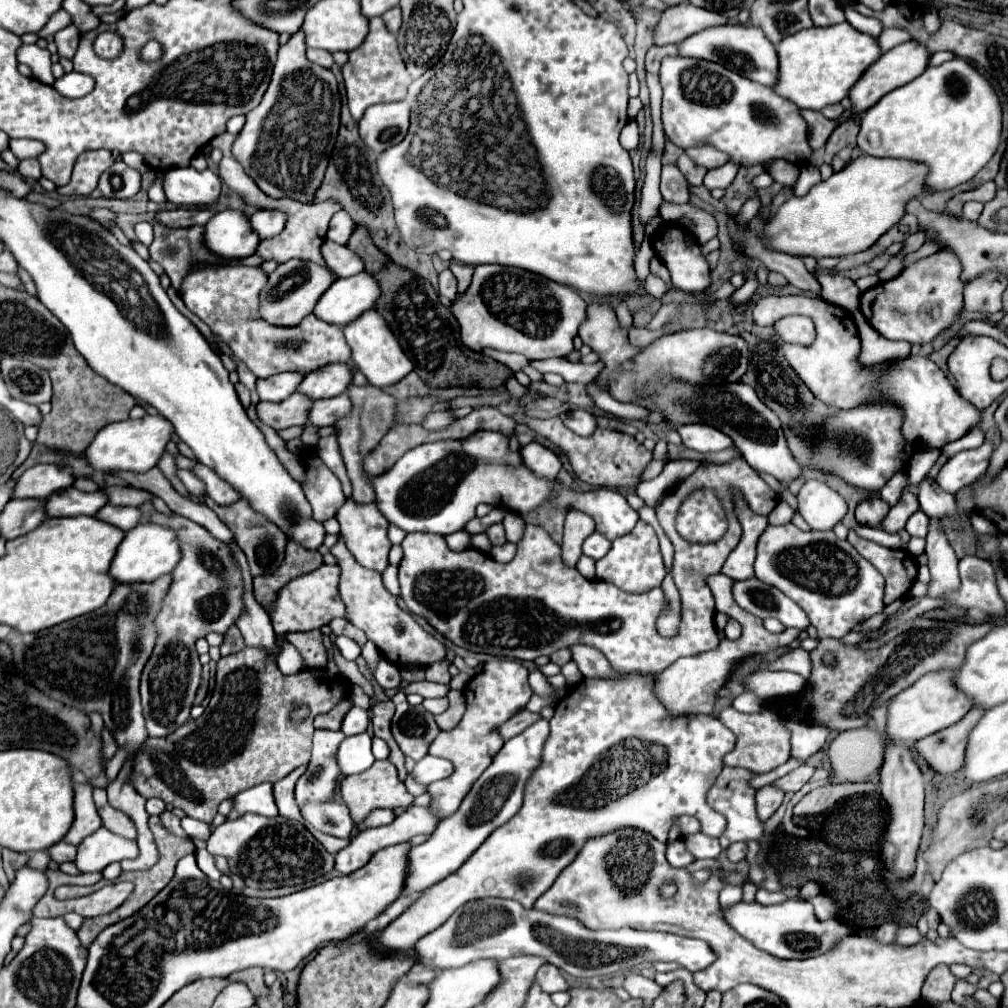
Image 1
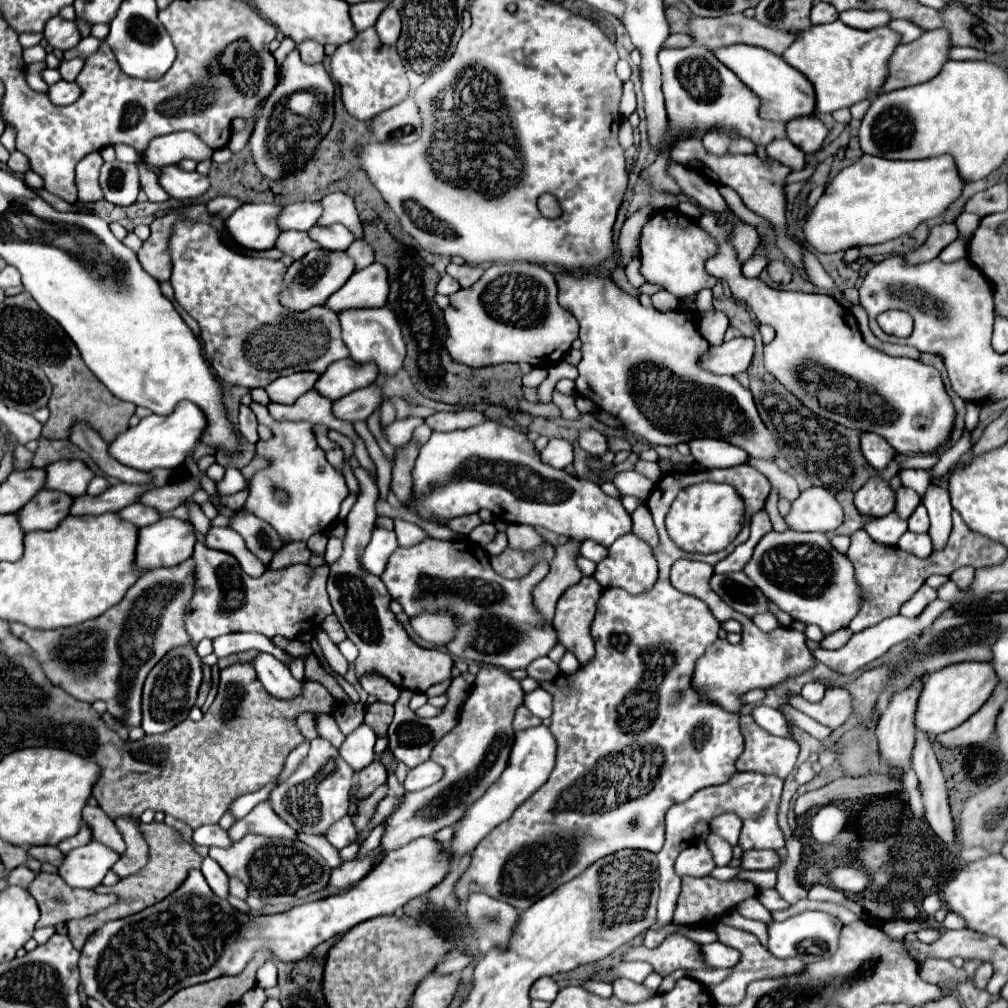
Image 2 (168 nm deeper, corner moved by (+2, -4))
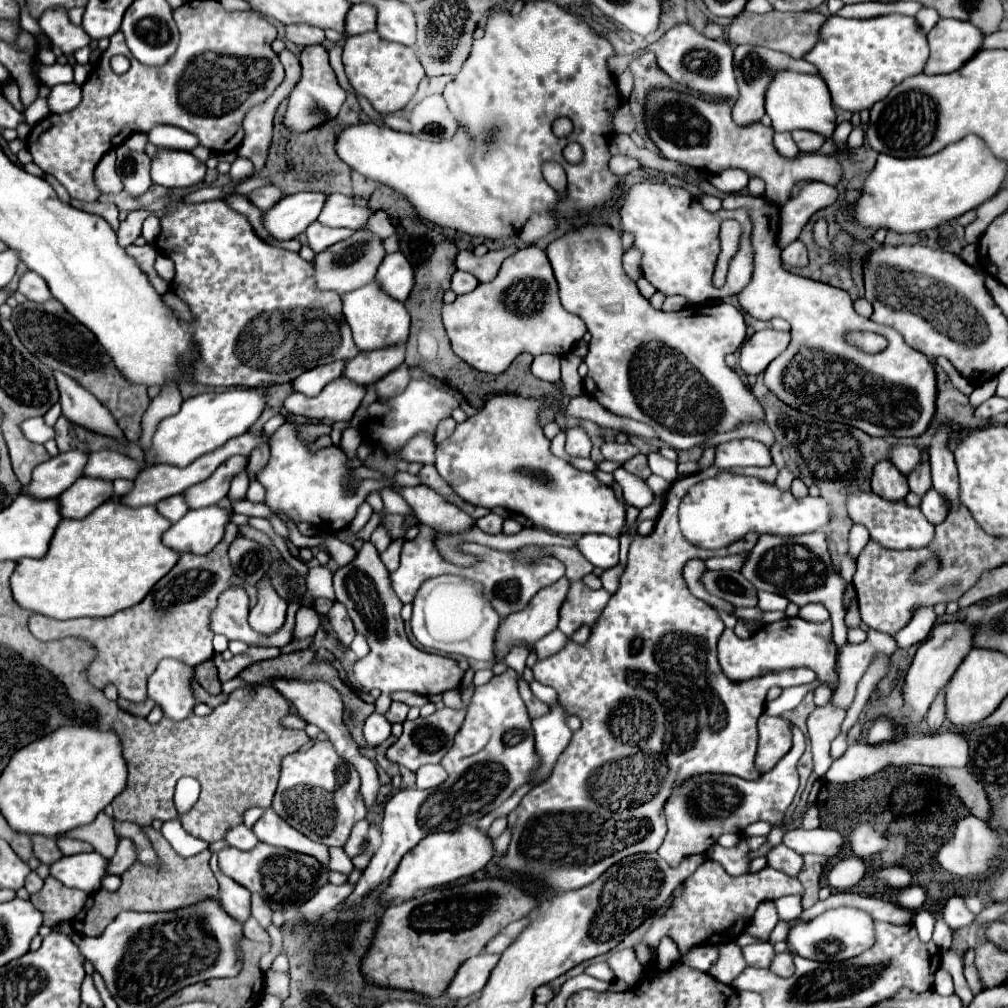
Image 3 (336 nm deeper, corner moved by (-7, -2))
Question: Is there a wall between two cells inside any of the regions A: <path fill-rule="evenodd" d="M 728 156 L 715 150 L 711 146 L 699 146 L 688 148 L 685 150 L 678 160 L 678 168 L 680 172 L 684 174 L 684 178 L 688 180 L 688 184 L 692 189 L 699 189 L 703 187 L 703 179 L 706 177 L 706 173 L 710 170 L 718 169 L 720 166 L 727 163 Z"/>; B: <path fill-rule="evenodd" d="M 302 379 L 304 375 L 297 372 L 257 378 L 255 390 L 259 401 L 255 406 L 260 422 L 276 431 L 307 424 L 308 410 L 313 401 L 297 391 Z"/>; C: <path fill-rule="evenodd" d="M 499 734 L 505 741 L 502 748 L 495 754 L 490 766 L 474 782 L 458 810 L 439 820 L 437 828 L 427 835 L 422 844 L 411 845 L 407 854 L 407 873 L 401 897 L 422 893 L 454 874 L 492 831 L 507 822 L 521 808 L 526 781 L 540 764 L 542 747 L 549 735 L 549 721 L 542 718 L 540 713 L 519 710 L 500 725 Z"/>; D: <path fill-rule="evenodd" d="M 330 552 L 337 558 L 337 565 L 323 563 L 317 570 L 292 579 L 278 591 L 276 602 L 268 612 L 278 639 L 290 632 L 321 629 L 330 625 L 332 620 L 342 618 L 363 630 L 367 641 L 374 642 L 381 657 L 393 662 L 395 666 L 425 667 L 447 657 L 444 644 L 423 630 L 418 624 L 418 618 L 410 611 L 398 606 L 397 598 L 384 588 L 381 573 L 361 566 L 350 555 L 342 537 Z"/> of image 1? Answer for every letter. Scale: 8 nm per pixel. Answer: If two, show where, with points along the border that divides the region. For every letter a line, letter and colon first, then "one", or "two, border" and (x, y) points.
A: two, border (685, 152), (695, 163), (702, 165), (708, 170)
B: two, border (297, 391), (294, 391), (280, 401), (259, 401)
C: two, border (540, 716), (535, 722), (505, 741)
D: two, border (337, 565), (340, 569), (338, 592), (345, 605), (347, 618)

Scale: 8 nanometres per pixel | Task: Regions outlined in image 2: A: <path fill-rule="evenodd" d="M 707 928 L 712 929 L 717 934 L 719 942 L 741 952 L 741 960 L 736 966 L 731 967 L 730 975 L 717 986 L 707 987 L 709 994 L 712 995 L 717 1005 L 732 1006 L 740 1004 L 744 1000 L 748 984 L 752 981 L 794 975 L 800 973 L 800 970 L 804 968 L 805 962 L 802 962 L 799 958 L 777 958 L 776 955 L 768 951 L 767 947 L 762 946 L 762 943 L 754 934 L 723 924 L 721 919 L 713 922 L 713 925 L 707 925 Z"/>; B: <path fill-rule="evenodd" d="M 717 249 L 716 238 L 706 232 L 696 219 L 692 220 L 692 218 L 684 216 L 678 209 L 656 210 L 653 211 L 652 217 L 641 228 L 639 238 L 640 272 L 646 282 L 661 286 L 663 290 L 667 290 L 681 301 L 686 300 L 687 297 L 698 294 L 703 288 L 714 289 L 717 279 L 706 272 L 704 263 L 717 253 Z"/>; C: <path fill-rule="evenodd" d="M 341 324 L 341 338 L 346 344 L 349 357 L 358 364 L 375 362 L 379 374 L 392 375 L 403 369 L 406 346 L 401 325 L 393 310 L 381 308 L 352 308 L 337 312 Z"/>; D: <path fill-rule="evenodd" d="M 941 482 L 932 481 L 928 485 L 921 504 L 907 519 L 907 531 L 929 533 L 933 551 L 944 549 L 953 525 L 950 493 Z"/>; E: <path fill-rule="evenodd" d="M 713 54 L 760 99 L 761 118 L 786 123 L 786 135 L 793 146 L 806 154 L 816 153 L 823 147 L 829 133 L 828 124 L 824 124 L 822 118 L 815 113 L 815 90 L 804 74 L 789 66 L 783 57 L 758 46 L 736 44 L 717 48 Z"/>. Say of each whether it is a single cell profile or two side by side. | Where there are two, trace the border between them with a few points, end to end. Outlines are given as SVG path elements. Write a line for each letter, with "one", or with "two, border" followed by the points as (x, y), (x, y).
A: one
B: one
C: one
D: two, border (921, 503), (928, 516), (928, 532)
E: two, border (815, 114), (795, 117), (786, 123)

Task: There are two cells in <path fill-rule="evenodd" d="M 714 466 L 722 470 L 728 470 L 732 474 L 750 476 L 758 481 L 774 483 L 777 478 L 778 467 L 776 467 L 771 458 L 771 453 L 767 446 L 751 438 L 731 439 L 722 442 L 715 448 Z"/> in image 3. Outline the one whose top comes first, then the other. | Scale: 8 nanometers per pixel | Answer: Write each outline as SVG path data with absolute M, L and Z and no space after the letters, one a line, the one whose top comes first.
M751 438L731 439L718 444L714 460L714 466L722 470L773 464L767 446Z
M774 464L764 467L736 467L728 469L732 474L740 474L742 476L750 476L758 479L758 481L766 483L774 483L777 478L778 467Z

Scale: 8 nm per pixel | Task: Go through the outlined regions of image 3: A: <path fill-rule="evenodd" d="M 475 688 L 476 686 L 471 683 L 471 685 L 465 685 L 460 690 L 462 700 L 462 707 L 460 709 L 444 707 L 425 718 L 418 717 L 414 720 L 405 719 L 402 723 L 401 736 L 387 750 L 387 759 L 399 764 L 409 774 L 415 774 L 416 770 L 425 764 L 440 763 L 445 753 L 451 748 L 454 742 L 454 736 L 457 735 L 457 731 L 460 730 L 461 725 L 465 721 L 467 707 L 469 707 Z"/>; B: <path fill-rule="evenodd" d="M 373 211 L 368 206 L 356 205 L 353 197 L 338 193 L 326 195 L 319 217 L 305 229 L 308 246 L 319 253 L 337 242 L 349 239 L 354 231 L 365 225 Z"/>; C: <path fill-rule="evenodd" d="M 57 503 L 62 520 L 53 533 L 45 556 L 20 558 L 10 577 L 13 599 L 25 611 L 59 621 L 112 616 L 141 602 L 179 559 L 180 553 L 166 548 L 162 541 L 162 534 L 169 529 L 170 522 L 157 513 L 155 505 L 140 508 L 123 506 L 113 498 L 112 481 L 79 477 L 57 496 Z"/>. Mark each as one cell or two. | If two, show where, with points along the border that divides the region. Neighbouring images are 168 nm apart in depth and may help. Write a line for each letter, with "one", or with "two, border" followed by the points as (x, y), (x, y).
A: one
B: two, border (315, 221), (334, 227), (350, 227), (354, 230)
C: two, border (112, 498), (103, 501), (81, 519), (62, 519)

